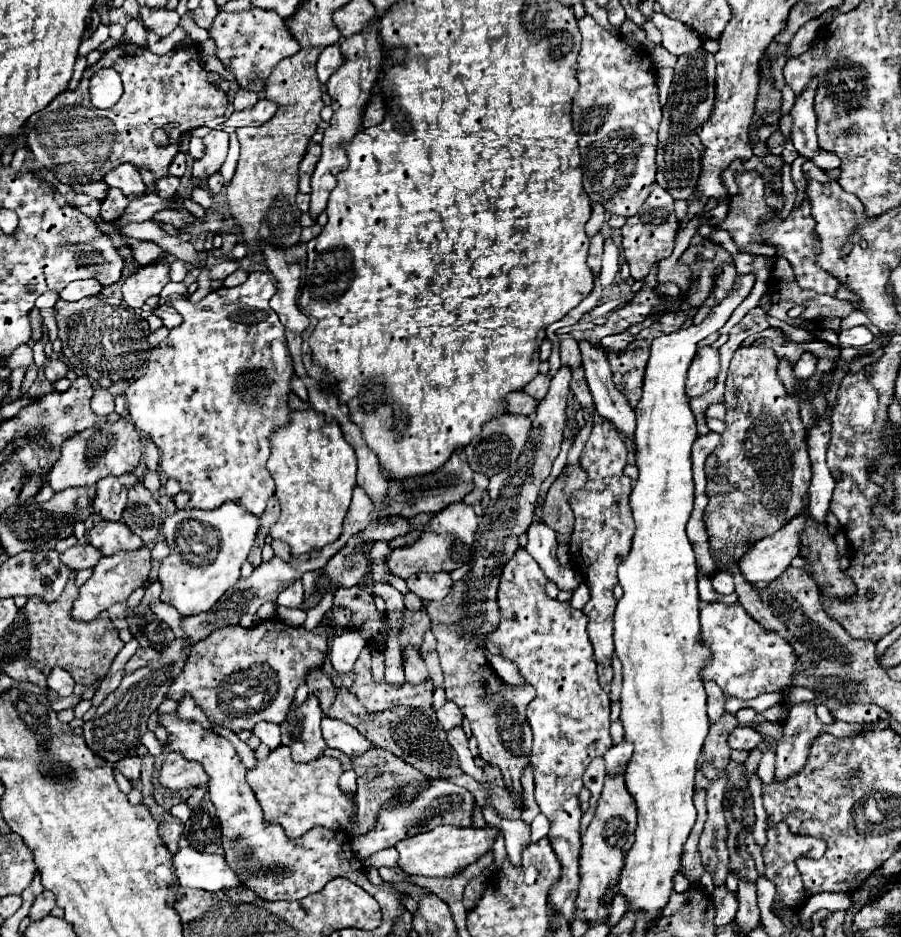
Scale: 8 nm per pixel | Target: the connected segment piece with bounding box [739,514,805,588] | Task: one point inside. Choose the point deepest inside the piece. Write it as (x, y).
(767, 559)

